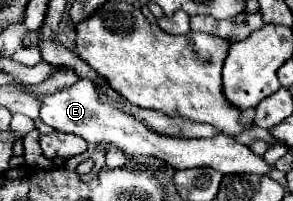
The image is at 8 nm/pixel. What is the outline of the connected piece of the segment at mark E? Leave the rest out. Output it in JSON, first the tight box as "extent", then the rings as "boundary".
{"extent":[38,79,272,183],"boundary":[[[78,79],[78,83],[56,91],[52,95],[38,97],[40,101],[40,119],[50,125],[56,131],[62,133],[74,133],[82,139],[86,139],[88,149],[83,157],[93,158],[95,161],[92,170],[81,176],[82,181],[88,183],[96,177],[98,171],[105,165],[105,154],[97,148],[100,141],[112,143],[118,149],[122,149],[126,155],[146,155],[146,157],[156,157],[170,165],[172,169],[192,169],[192,167],[214,167],[216,171],[230,175],[230,173],[256,173],[256,175],[268,175],[272,169],[270,165],[264,163],[262,157],[254,155],[250,147],[236,143],[228,135],[216,135],[210,139],[176,139],[176,137],[164,137],[156,135],[146,123],[140,123],[134,115],[126,113],[124,109],[102,103],[98,97],[96,87],[88,79]]]}

